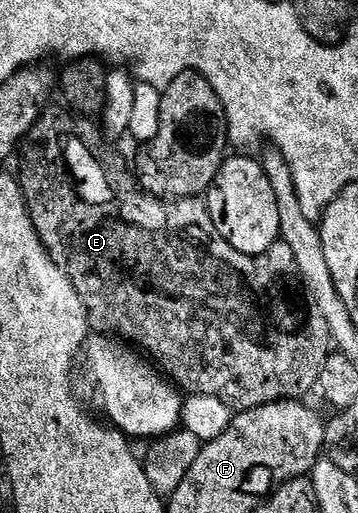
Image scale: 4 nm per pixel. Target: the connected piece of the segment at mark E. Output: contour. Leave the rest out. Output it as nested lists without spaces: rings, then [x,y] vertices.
[[[55,110],[52,114],[51,111],[44,113],[43,117],[35,123],[29,140],[22,143],[23,167],[17,170],[17,174],[27,211],[33,220],[36,232],[39,233],[39,239],[43,241],[43,247],[47,249],[57,268],[61,268],[61,272],[69,276],[73,288],[77,288],[87,309],[88,323],[92,327],[103,325],[104,335],[114,336],[128,344],[134,344],[144,355],[153,359],[154,365],[180,391],[188,395],[217,396],[217,400],[221,400],[235,412],[261,408],[265,404],[274,402],[299,400],[307,396],[303,394],[309,393],[310,390],[314,391],[319,385],[319,377],[325,368],[327,358],[333,352],[333,343],[329,324],[325,324],[325,316],[309,297],[289,244],[281,240],[274,242],[269,249],[260,254],[237,252],[237,248],[233,248],[233,244],[229,244],[229,240],[225,240],[225,236],[217,232],[217,224],[213,224],[213,216],[209,216],[206,201],[202,197],[174,200],[154,198],[140,186],[136,171],[132,167],[130,170],[126,160],[106,142],[108,139],[102,129],[96,128],[92,132],[90,146],[89,143],[83,142],[82,136],[79,135],[74,122],[76,119],[70,113],[60,110]]]

